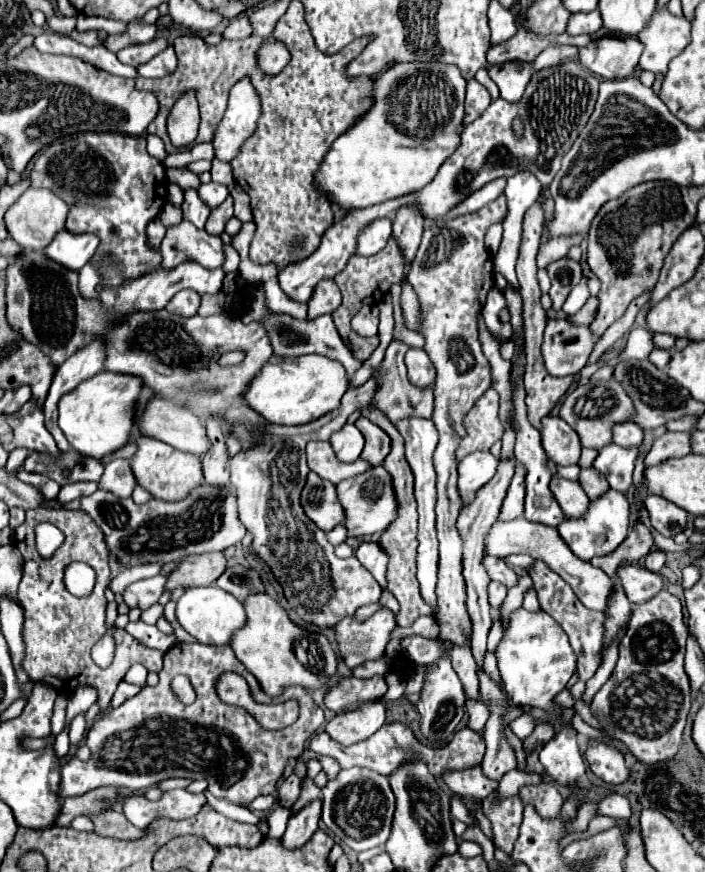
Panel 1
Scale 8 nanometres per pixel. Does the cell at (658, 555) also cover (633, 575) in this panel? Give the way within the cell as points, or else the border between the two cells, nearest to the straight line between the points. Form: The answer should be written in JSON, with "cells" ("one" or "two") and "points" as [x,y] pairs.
{"cells":"two","points":[[643,565],[648,570],[650,570],[650,572],[660,573]]}

